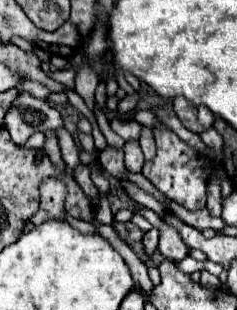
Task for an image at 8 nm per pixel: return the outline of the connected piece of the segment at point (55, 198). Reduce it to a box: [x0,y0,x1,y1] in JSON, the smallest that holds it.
[30,178,67,224]

